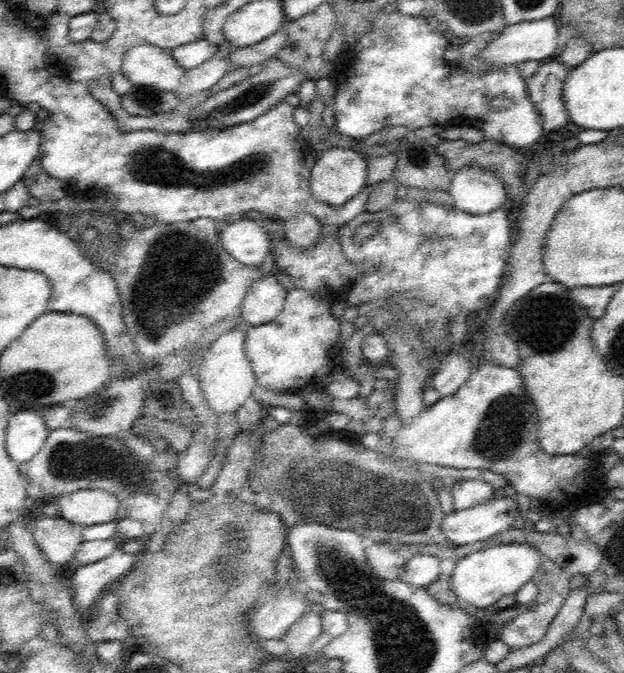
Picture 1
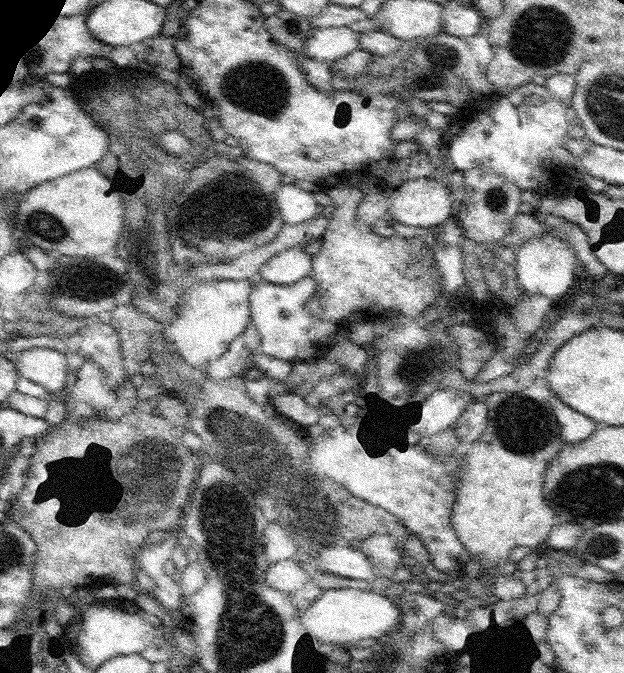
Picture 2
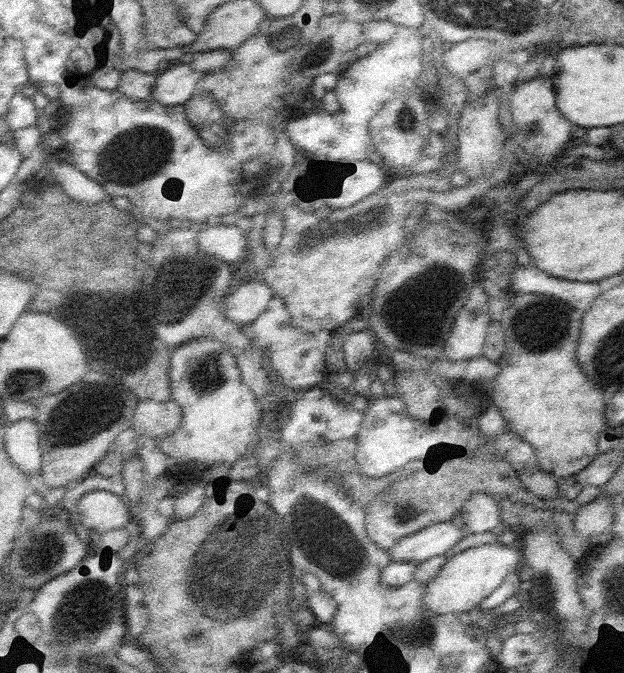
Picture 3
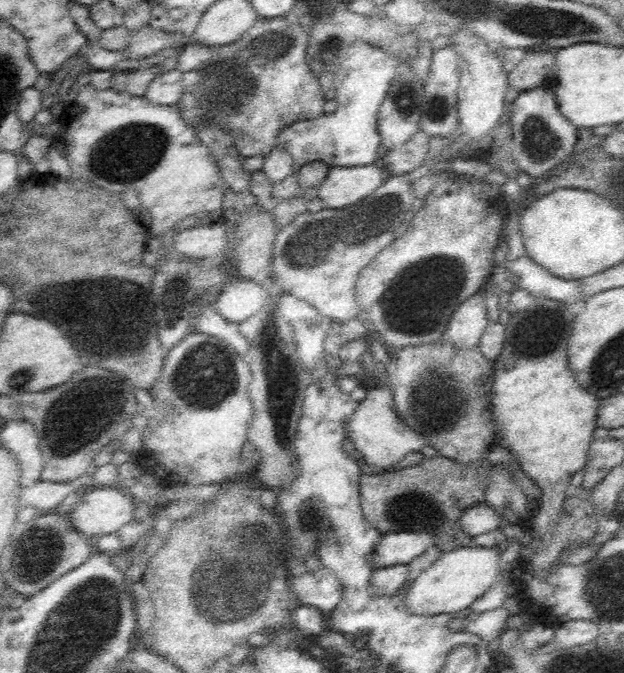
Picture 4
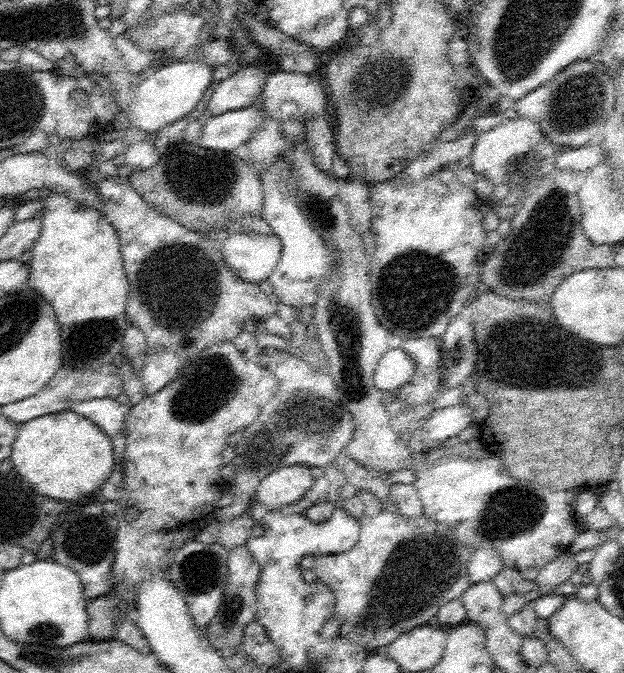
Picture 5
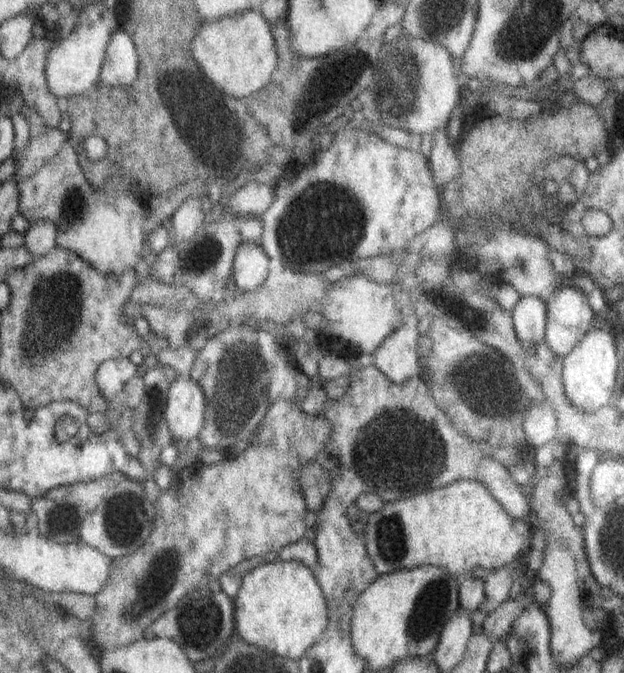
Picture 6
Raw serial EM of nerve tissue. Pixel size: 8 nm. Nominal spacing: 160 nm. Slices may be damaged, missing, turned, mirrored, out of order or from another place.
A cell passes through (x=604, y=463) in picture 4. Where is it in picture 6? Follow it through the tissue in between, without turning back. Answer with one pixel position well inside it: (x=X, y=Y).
(x=497, y=584)

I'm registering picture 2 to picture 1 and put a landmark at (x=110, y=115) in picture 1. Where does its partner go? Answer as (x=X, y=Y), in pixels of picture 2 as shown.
(x=248, y=33)

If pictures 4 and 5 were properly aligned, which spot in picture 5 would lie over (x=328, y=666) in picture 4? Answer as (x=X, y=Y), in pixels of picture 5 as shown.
(x=278, y=8)

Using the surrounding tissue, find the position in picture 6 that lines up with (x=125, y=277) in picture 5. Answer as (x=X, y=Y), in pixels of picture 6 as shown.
(x=431, y=492)

